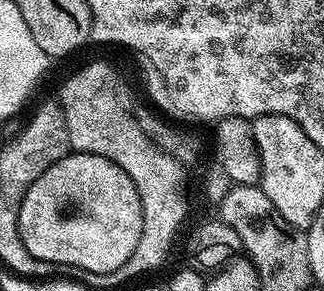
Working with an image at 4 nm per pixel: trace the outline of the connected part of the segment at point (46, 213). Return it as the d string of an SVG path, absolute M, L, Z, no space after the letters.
M71 152L29 187L19 212L19 234L25 251L45 263L112 273L137 251L142 222L137 187L117 163L101 155Z

